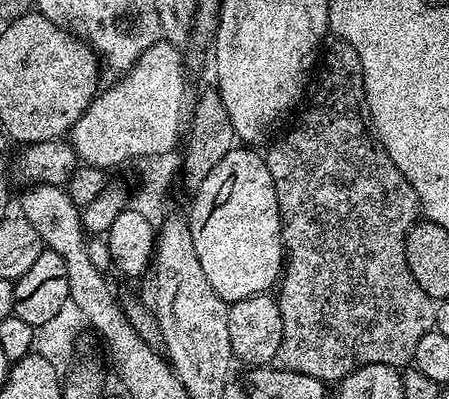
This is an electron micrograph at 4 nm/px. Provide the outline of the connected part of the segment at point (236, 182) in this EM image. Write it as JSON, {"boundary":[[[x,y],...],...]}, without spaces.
{"boundary":[[[233,148],[226,152],[194,191],[192,214],[187,215],[202,272],[206,272],[210,288],[229,304],[271,291],[284,265],[274,180],[270,180],[267,161],[252,150],[255,149]]]}

